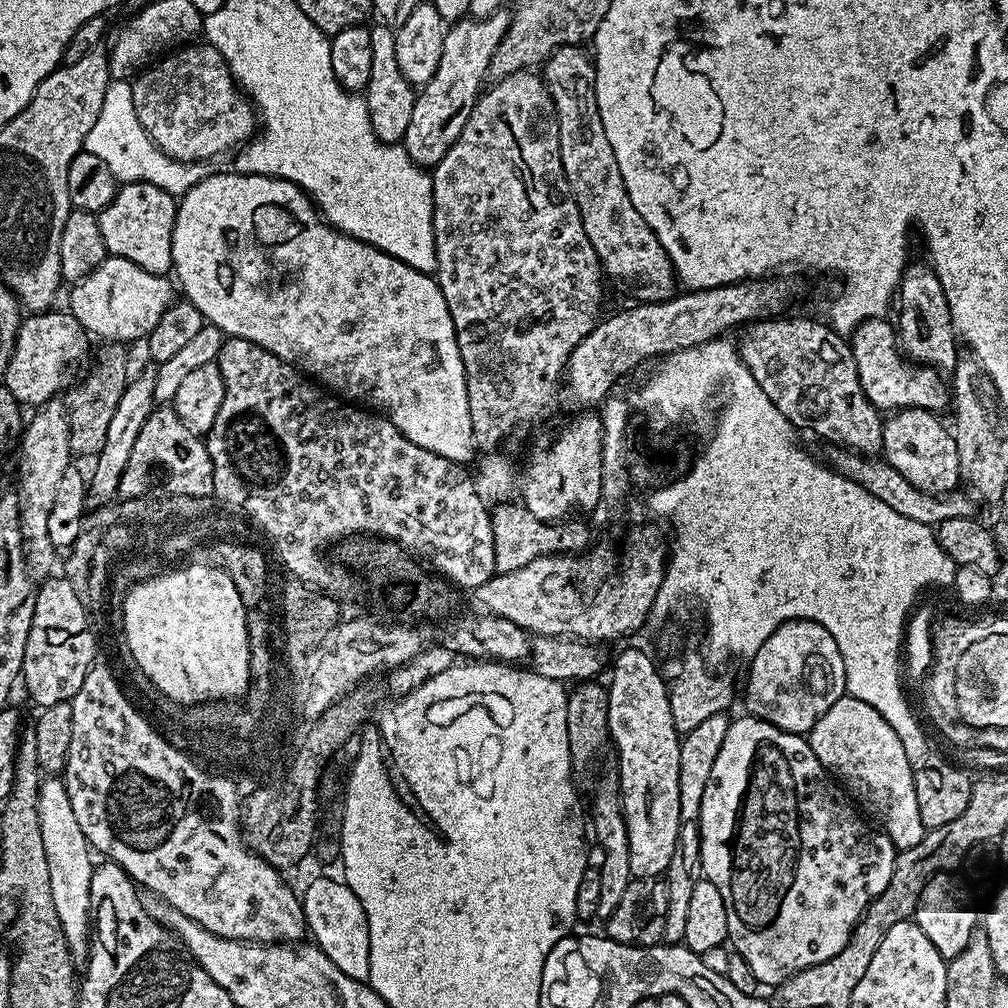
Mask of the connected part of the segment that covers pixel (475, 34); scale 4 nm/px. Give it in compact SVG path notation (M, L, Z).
M502 7L489 16L457 20L445 31L442 58L438 58L438 70L434 70L434 78L430 78L430 82L426 82L417 91L414 110L410 113L410 126L406 126L406 134L402 141L412 161L421 168L425 170L435 168L438 162L442 162L446 150L454 146L458 134L462 134L462 126L466 126L472 107L480 99L482 89L485 87L490 58L494 58L494 50L498 50L498 42L502 42L511 21L509 9Z

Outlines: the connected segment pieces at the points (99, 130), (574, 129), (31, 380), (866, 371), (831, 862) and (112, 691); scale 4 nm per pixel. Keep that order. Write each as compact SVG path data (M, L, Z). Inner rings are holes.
M113 80L106 90L106 102L102 102L102 110L98 114L98 122L90 126L90 134L86 134L83 151L102 158L106 166L110 166L110 174L118 182L125 184L153 184L166 190L177 198L185 196L198 182L205 180L210 174L207 163L183 164L181 160L170 158L146 134L142 122L138 122L138 114L132 101L132 85L126 80Z
M568 44L557 48L542 65L542 79L548 86L560 123L560 153L566 182L580 211L586 238L590 238L590 246L594 246L607 279L609 276L621 280L629 294L637 296L634 297L637 301L670 300L678 288L676 268L654 230L646 226L646 218L630 202L618 158L610 146L610 138L606 138L606 126L602 126L602 114L598 110L596 65L584 50Z
M49 310L29 315L16 333L16 345L6 366L2 384L10 390L10 394L14 394L14 398L19 400L21 405L39 406L48 400L57 399L61 393L77 383L81 375L80 367L84 363L84 367L89 363L89 333L74 319L71 311L56 311Z
M884 318L863 320L850 336L854 362L858 366L858 378L866 398L870 398L878 410L924 408L928 412L943 413L943 408L950 404L950 388L946 380L940 377L943 375L936 370L921 370L910 366L898 347L897 329L886 321Z
M744 714L741 720L733 719L729 723L726 739L722 742L722 750L718 750L718 759L714 761L714 767L710 769L710 778L706 782L706 794L702 794L698 821L700 867L706 879L714 882L714 886L718 886L718 891L722 893L722 902L726 902L726 922L731 947L736 954L741 955L749 963L754 978L761 985L779 986L798 970L834 958L834 954L838 954L838 950L846 946L846 942L852 936L854 926L860 921L868 905L874 898L878 898L878 894L882 894L882 890L886 890L886 882L890 882L890 874L894 874L894 862L898 849L892 845L890 838L883 830L871 832L868 829L869 821L867 819L864 821L863 818L865 819L858 811L857 805L850 799L849 793L824 769L822 762L818 762L814 750L803 735L782 730L768 720L757 720L751 714Z
M103 662L92 665L92 669L86 674L86 682L82 682L82 690L74 694L71 700L74 710L74 734L70 738L70 754L66 758L66 766L62 773L62 779L66 786L66 794L70 798L70 806L74 806L74 814L78 817L78 826L82 826L82 834L86 834L89 845L101 857L107 858L111 863L122 866L128 876L136 881L141 889L149 888L154 895L163 903L176 908L186 918L198 922L210 934L218 934L222 938L231 940L255 940L261 944L274 944L277 942L300 942L305 939L308 932L308 924L304 920L304 905L301 897L292 893L292 888L283 880L285 878L279 871L272 868L267 862L252 851L246 843L245 837L241 835L240 810L242 792L236 789L232 780L227 780L227 775L211 776L207 767L201 766L187 752L176 747L175 744L164 740L144 721L144 716L124 697L116 676L107 668Z

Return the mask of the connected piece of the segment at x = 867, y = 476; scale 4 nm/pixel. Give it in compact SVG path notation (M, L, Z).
M832 446L827 450L829 451L828 457L826 457L827 463L835 472L850 478L855 484L862 486L870 494L874 494L874 498L886 502L886 506L890 510L896 510L905 518L937 526L950 518L973 515L973 497L971 495L963 496L963 491L957 490L932 496L928 492L910 486L910 482L906 482L906 478L902 478L902 474L898 474L898 470L894 470L894 466L890 466L888 461L883 458L865 458L861 453L839 446Z

